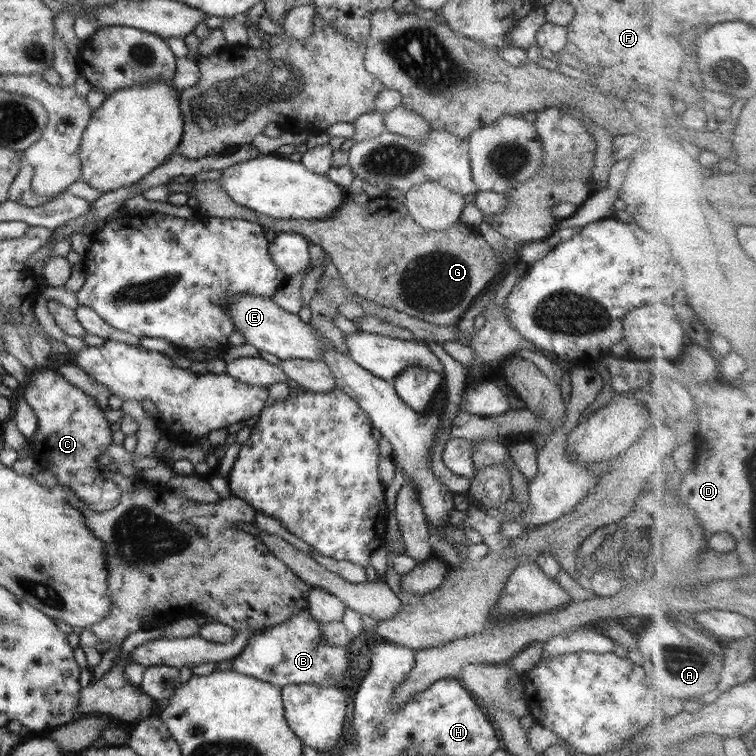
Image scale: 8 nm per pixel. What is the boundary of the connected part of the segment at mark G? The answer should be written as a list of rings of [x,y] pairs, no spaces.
[[[191,178],[190,183],[193,184],[194,190],[187,195],[189,198],[194,197],[198,200],[198,210],[203,215],[212,218],[248,220],[276,233],[292,232],[304,236],[311,244],[320,245],[325,254],[330,256],[330,260],[340,273],[340,278],[353,293],[430,324],[457,325],[466,310],[471,308],[478,299],[478,294],[482,294],[492,279],[496,278],[502,266],[488,242],[466,224],[456,224],[444,231],[426,231],[410,217],[404,204],[386,195],[370,199],[366,206],[358,206],[349,197],[342,202],[334,217],[326,219],[284,220],[262,215],[260,212],[234,203],[234,200],[231,200],[230,196],[222,190],[222,185],[217,180],[196,181],[195,178]]]

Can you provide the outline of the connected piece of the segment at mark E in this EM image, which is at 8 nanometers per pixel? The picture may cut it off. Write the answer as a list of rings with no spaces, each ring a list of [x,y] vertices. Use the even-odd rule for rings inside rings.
[[[255,294],[234,295],[227,300],[225,308],[234,323],[234,329],[246,339],[246,344],[252,344],[259,351],[264,350],[282,360],[320,360],[323,357],[325,346],[314,335],[312,326],[303,322],[298,315],[280,308],[271,298]]]

